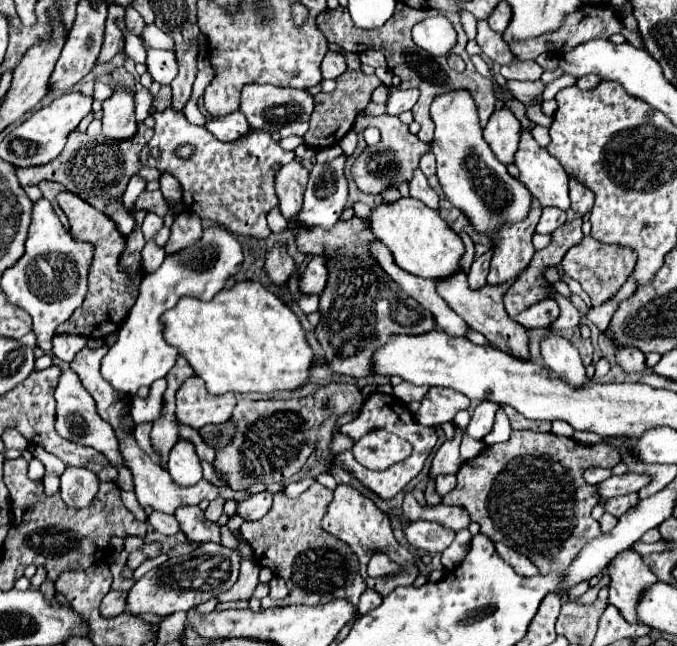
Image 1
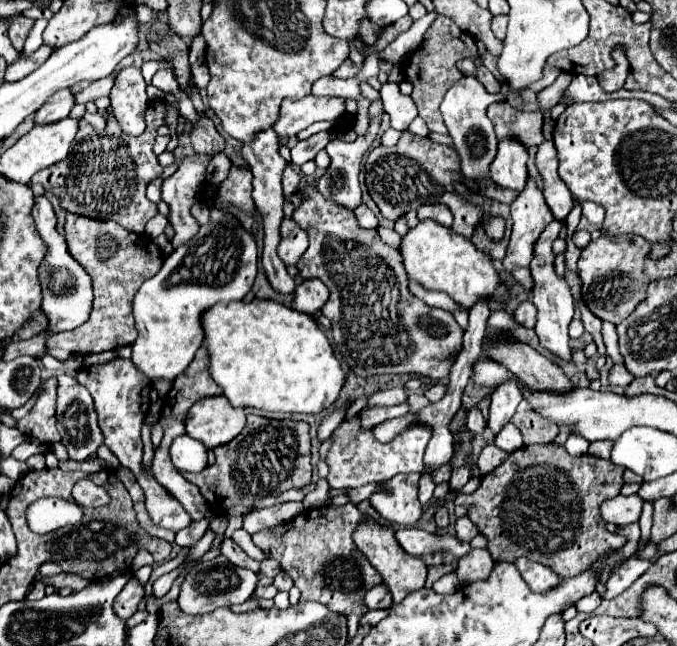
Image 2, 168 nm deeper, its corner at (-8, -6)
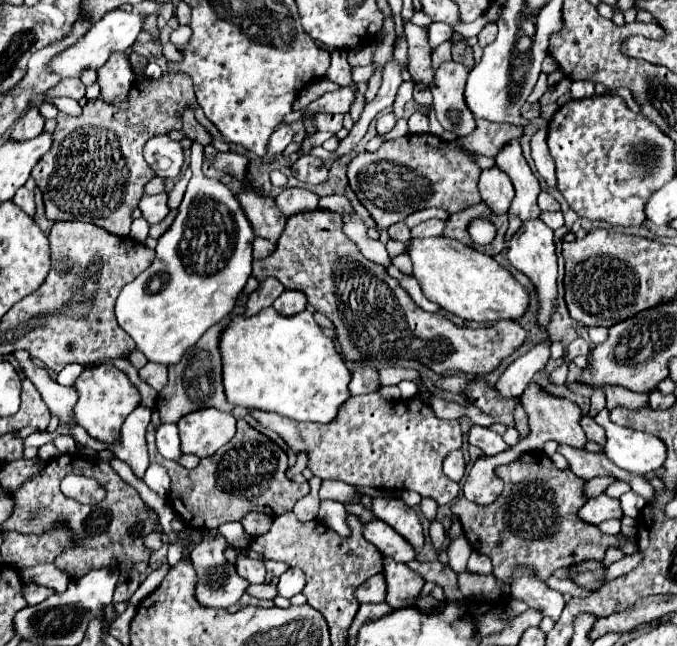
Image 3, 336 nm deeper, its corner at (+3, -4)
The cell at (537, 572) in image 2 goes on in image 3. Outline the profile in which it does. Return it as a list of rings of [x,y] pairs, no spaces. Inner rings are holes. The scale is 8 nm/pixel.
[[[518,569],[510,587],[512,587],[512,597],[526,601],[532,609],[540,611],[542,615],[550,617],[552,621],[560,619],[560,613],[566,605],[562,593],[552,591],[544,581],[538,581],[532,575],[532,571]]]

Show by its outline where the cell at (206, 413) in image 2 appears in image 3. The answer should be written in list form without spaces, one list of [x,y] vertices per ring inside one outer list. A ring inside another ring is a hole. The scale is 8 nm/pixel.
[[[204,409],[194,411],[178,421],[182,453],[192,453],[200,459],[214,455],[222,445],[226,445],[236,433],[236,419],[232,413]]]

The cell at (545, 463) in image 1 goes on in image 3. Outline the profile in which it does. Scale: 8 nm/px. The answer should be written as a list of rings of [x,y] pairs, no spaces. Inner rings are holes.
[[[526,453],[508,465],[496,467],[494,473],[504,481],[504,491],[494,503],[476,505],[468,499],[456,499],[456,503],[452,505],[452,513],[460,519],[464,535],[470,541],[472,549],[490,557],[496,579],[510,583],[512,573],[518,567],[530,567],[534,569],[538,579],[546,581],[560,567],[570,567],[574,563],[588,561],[588,559],[604,559],[604,551],[608,547],[620,545],[618,537],[604,535],[600,533],[598,527],[592,527],[578,519],[578,509],[586,503],[586,497],[582,493],[584,479],[576,477],[570,469],[558,471],[544,453]]]

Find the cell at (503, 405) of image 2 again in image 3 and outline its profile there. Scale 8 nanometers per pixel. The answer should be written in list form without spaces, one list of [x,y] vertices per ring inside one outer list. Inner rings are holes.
[[[538,343],[534,345],[526,355],[518,357],[498,379],[496,391],[502,393],[504,397],[520,397],[528,383],[532,381],[534,373],[546,367],[550,359],[550,345],[548,343]]]

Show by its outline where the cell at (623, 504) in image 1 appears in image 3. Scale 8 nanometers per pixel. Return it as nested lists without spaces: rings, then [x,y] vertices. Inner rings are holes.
[[[602,493],[602,495],[586,501],[586,503],[580,507],[578,517],[580,517],[584,523],[590,523],[590,525],[600,525],[602,521],[612,519],[612,517],[620,519],[620,517],[622,517],[620,501],[608,497],[606,493]]]

